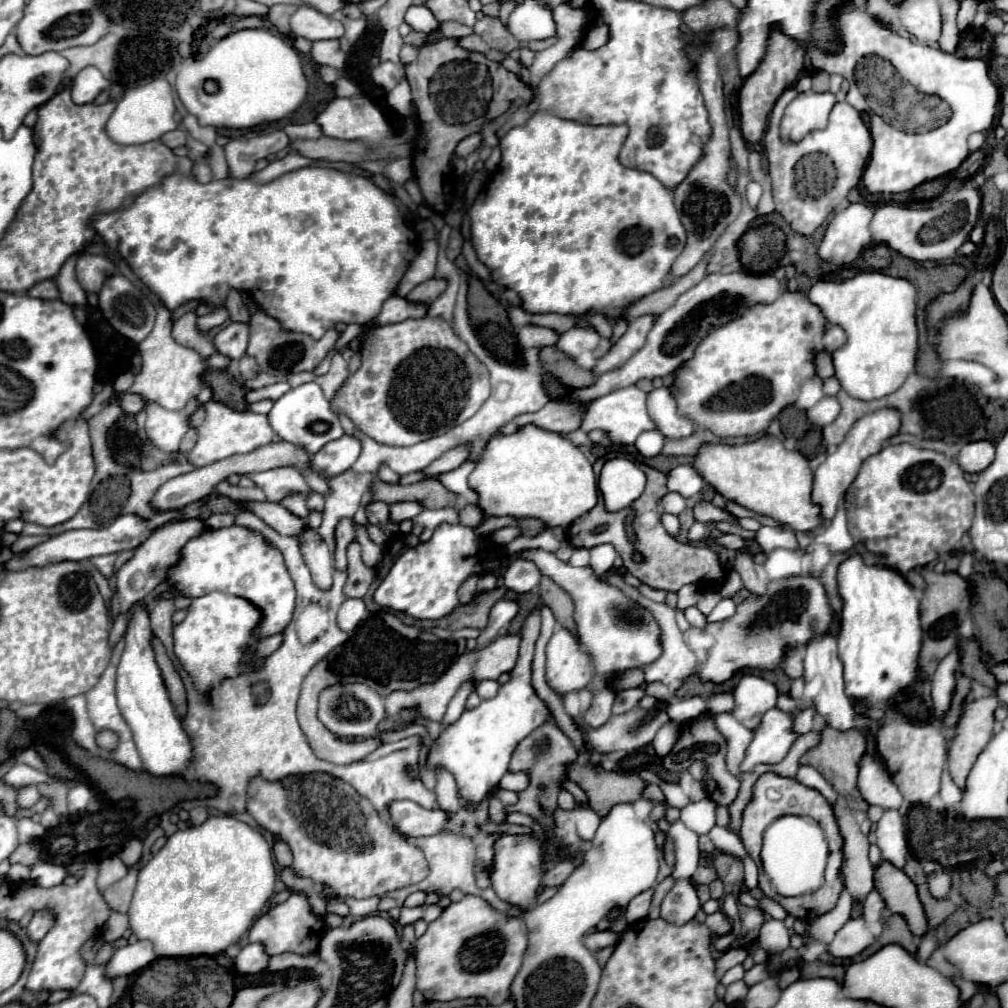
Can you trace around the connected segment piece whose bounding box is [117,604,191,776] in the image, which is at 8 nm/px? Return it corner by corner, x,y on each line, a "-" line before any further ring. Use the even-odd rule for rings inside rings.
147,604
135,606
127,624
125,652
117,668
117,704
133,732
135,746
147,772
155,776
167,776
179,774
187,768
187,762
191,758
191,742
181,728
181,720
169,698
169,690
163,682
159,664
155,662

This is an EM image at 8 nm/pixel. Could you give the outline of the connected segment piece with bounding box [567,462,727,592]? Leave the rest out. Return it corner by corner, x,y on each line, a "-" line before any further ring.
639,462
639,468
647,476
647,486
645,486
645,492
631,506
611,514
609,510
605,510
603,502
599,502
579,522
571,524
571,528
567,530
567,538
577,548
593,548
599,544
613,544
615,550
621,554
623,566
627,568
627,572
631,572
633,576
637,576
643,584
647,584
651,588
671,590
671,592
677,592
685,584
711,584
711,586
719,588
725,582
727,568
721,564
717,552
713,552
705,544
695,546
689,542
675,540
673,536
667,534
667,530
663,528
661,522
653,528
645,528
641,524
639,516
647,510
657,510
659,498
665,496
669,490
667,490
667,474
663,474
655,468
649,468
641,462

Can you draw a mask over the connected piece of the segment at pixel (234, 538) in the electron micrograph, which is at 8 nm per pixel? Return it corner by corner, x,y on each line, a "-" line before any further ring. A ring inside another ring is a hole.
243,526
207,530
199,538
189,540
183,548
183,560
175,568
171,568
169,580
175,584
175,588
181,594
191,596
191,598
203,596
203,594
213,592
213,590
223,590
227,594
247,598
249,602
253,602
257,608
263,610
263,620
257,628
257,634
261,638
267,638
271,634
277,634
277,632
285,630
289,626
289,622
293,620
293,614
295,614
295,584
293,584
293,580
291,580
291,576
285,568
281,552
277,548
273,548
271,544
267,544
257,532
253,532
249,528
243,528

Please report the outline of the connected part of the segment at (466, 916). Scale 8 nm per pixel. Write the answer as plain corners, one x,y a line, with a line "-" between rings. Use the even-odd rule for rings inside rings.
465,896
461,902
453,902
443,914
429,924
427,932
415,942
417,960
417,990
425,1000
455,1000
455,998
487,998
489,1004
499,1006
511,998
509,986
519,972
523,952
527,948
527,934
523,920
497,912
489,902
477,896

